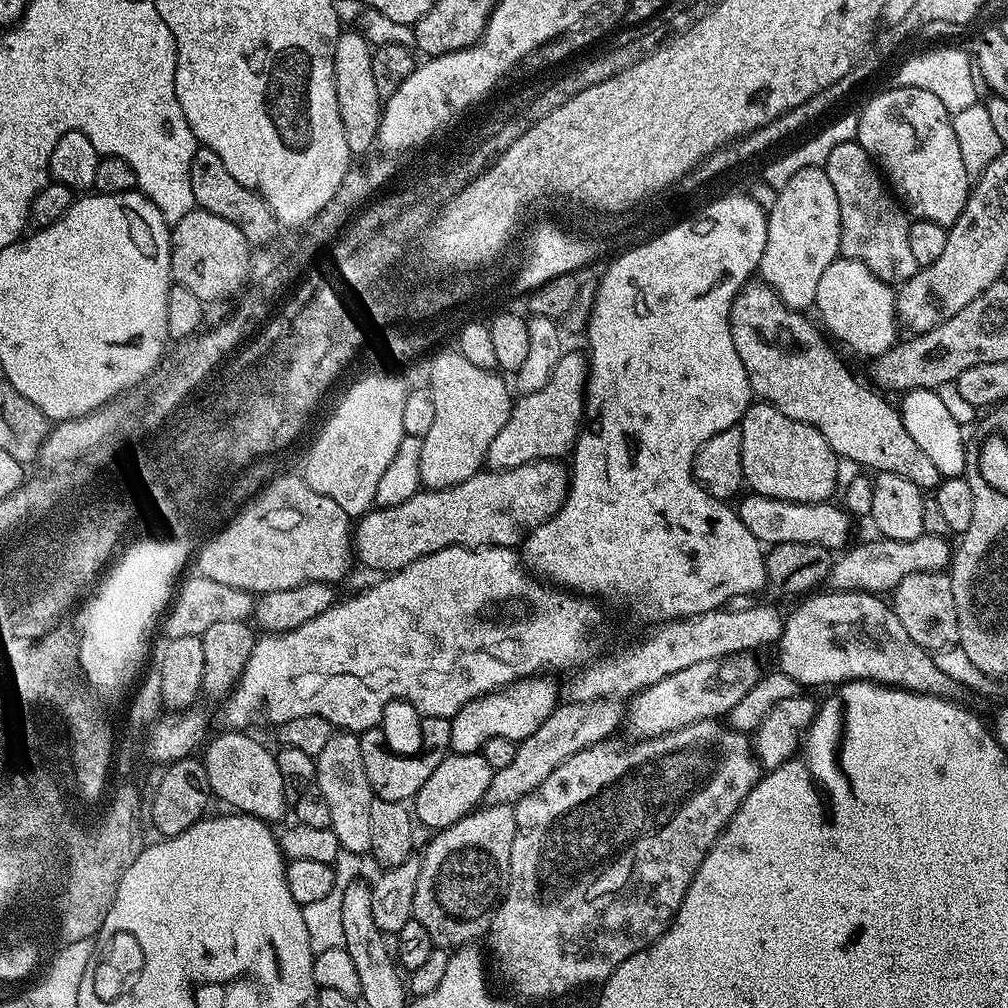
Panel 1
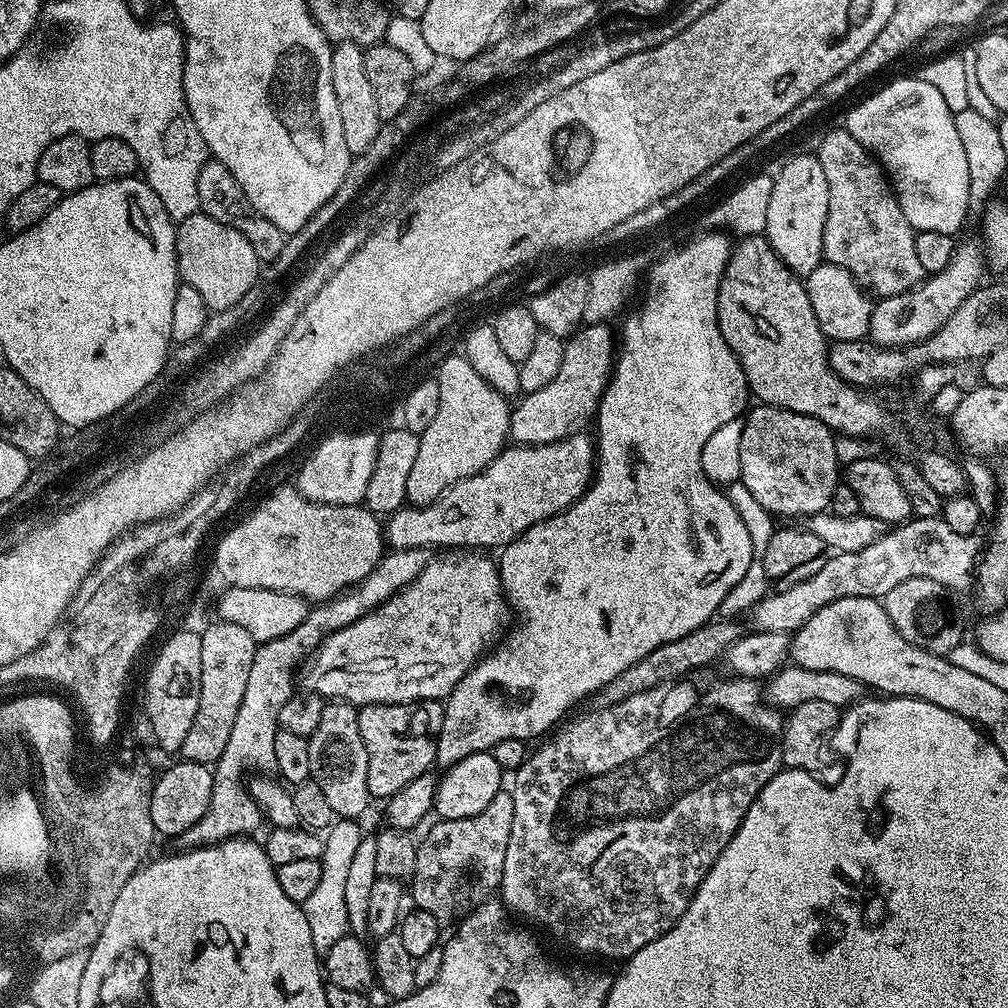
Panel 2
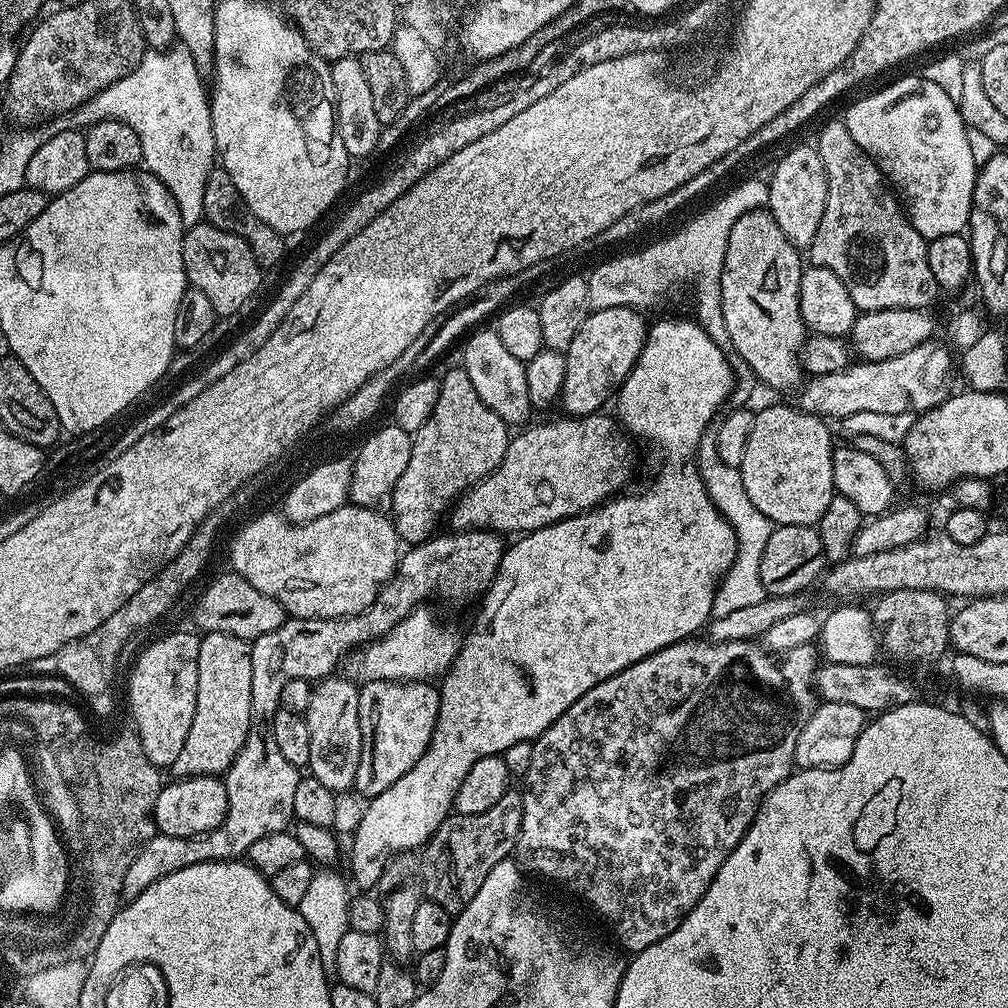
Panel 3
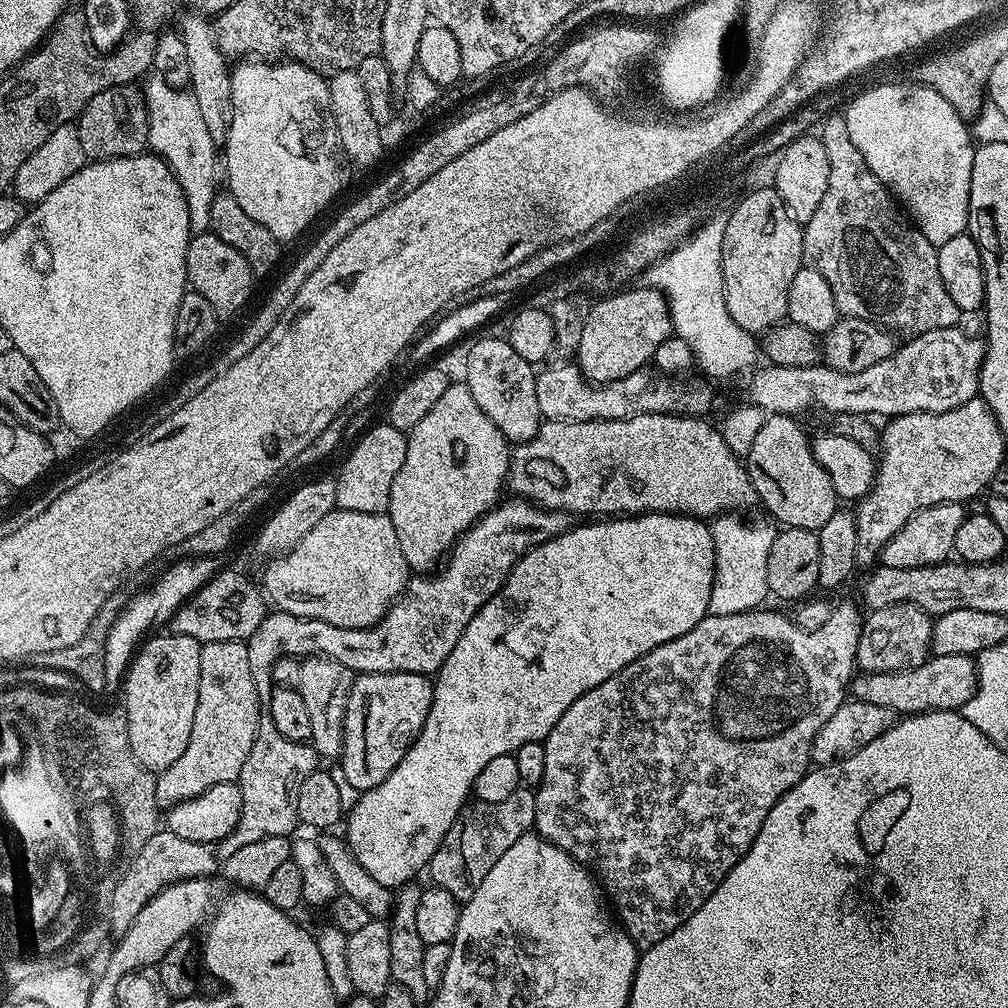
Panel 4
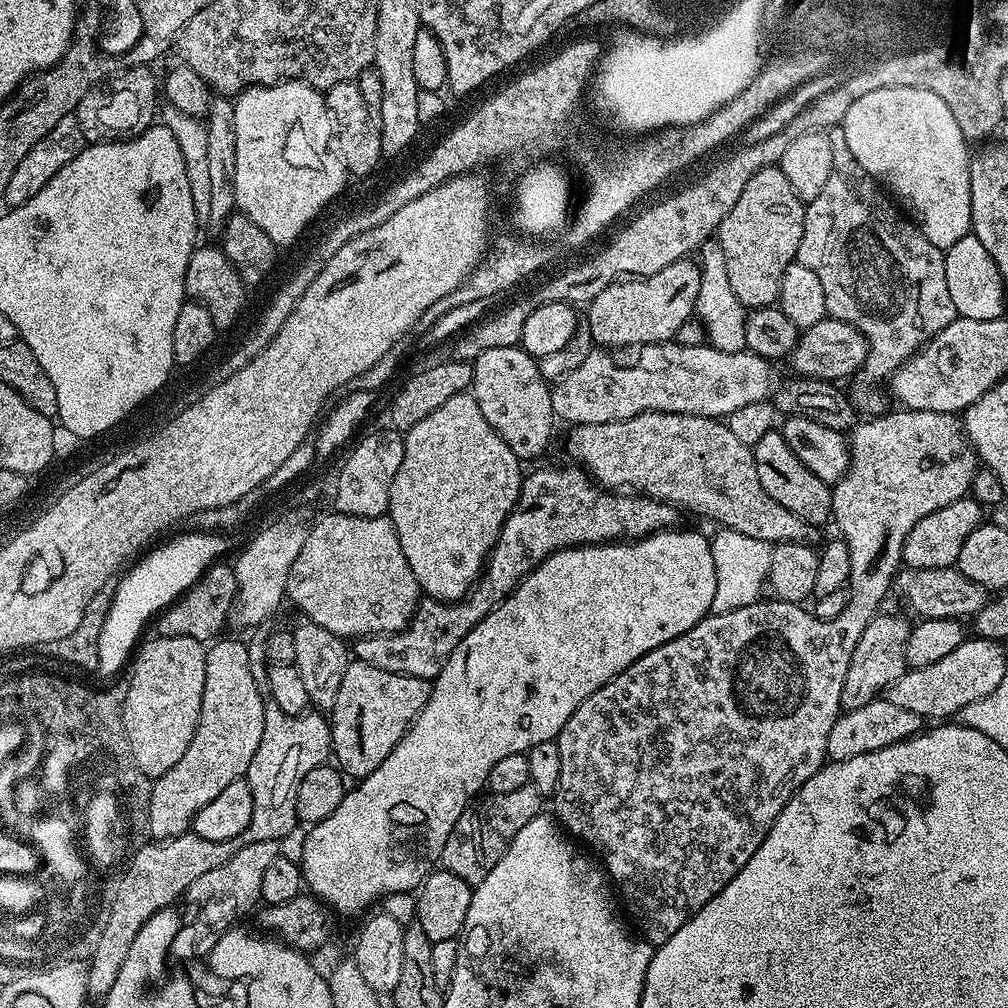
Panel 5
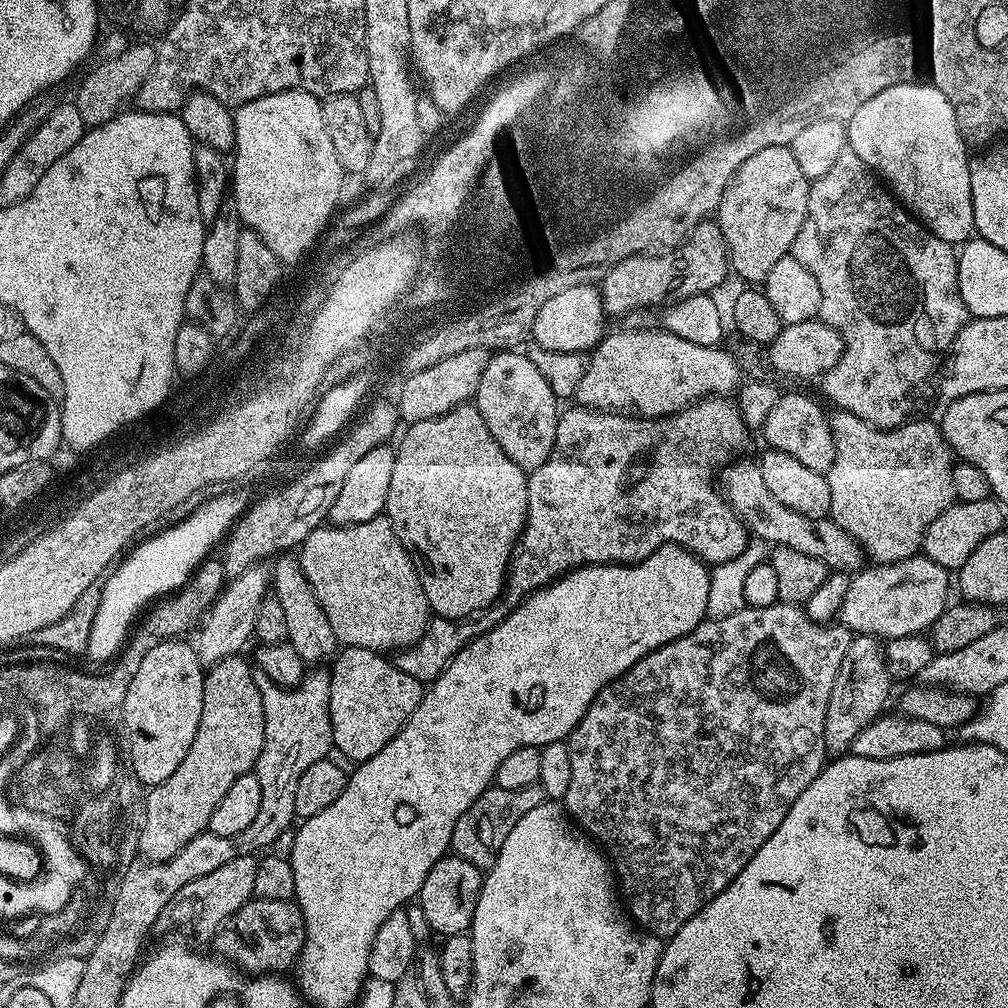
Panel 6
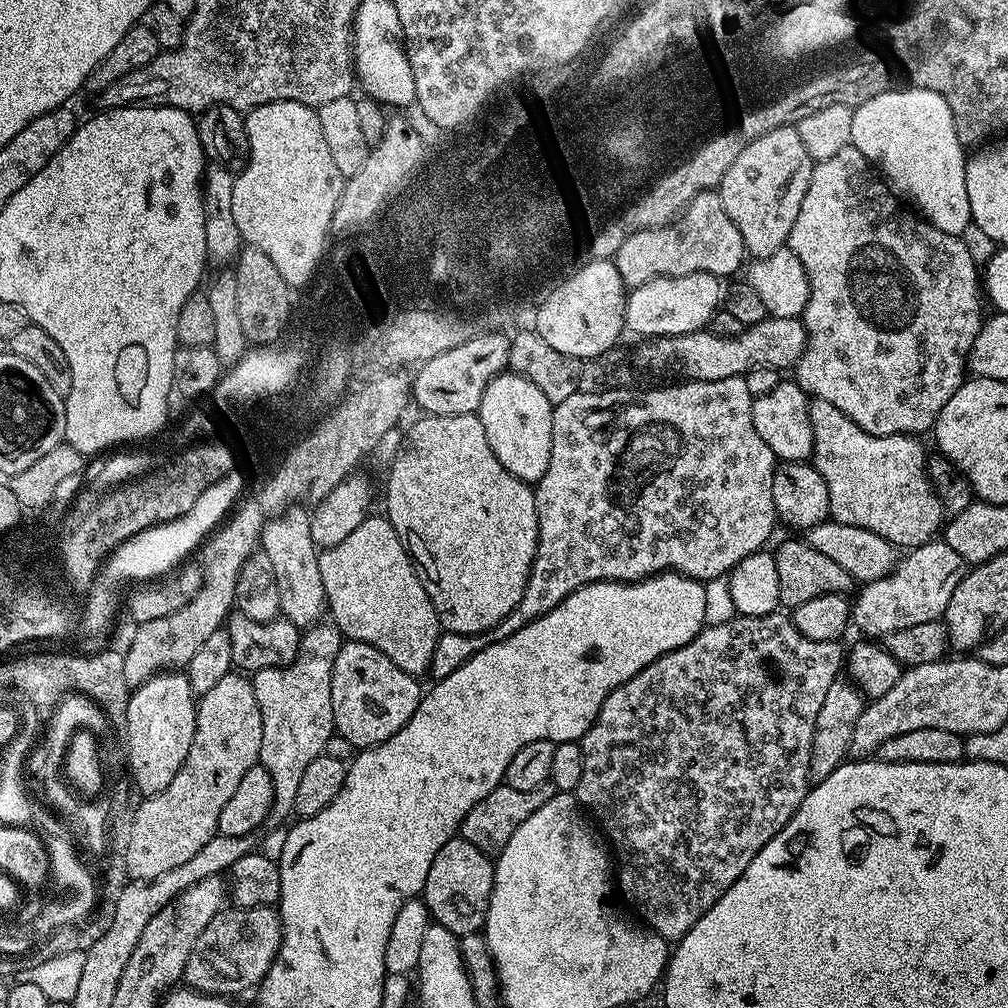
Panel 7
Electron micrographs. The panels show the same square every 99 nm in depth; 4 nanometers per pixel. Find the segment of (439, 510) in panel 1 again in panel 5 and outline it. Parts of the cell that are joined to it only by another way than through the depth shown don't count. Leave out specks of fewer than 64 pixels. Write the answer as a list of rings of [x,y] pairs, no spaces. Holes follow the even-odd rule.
[[[643,412],[618,422],[577,424],[569,432],[572,433],[568,436],[568,452],[576,459],[573,461],[605,490],[649,496],[651,500],[671,504],[681,513],[693,512],[696,516],[705,516],[720,528],[738,530],[738,534],[750,534],[750,538],[762,538],[762,542],[773,546],[816,546],[821,543],[821,529],[817,525],[798,518],[798,514],[790,514],[786,506],[778,506],[778,502],[774,502],[774,498],[762,490],[752,448],[740,442],[723,419],[669,412]]]

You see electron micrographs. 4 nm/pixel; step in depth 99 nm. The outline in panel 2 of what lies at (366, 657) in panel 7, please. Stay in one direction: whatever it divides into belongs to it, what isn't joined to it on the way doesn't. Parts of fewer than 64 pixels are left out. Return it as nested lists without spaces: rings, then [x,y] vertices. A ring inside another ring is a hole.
[[[426,700],[416,710],[415,716],[407,704],[365,704],[359,709],[358,726],[362,730],[368,759],[366,786],[369,797],[390,798],[436,764],[436,739],[442,730],[444,704],[438,700]]]

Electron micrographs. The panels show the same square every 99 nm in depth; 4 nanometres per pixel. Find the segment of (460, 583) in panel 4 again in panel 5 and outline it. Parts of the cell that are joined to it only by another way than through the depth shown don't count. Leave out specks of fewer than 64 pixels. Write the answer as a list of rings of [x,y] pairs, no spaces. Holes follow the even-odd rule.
[[[579,466],[572,468],[540,468],[523,477],[520,482],[520,503],[508,515],[500,531],[500,537],[492,553],[486,561],[486,570],[480,573],[475,588],[462,600],[445,602],[442,600],[421,599],[416,606],[416,613],[408,627],[392,634],[392,652],[408,652],[408,676],[422,678],[429,682],[435,680],[436,675],[446,666],[446,658],[454,654],[454,646],[490,614],[528,575],[537,568],[550,554],[561,552],[564,548],[582,548],[585,544],[607,544],[609,542],[631,542],[643,540],[645,536],[653,536],[656,532],[672,530],[677,527],[677,509],[671,504],[664,504],[660,500],[651,500],[649,496],[632,494],[617,494],[612,490],[605,490]]]

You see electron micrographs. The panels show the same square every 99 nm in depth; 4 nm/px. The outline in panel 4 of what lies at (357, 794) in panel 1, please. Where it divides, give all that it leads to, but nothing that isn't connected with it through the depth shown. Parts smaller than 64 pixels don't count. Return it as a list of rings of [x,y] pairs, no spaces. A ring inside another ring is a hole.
[[[309,656],[300,660],[302,675],[296,691],[302,694],[302,702],[306,702],[306,711],[310,717],[310,744],[316,749],[317,757],[339,757],[344,741],[344,719],[346,718],[346,702],[350,698],[350,690],[354,673],[334,658]]]

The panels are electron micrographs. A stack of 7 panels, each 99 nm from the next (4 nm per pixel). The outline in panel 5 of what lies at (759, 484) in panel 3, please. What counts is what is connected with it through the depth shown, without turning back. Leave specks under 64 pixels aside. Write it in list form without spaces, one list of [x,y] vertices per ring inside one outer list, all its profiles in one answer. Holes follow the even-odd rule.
[[[773,430],[762,435],[752,448],[754,462],[758,466],[758,478],[762,482],[762,490],[778,502],[778,506],[786,506],[790,514],[798,514],[806,522],[817,526],[829,523],[832,514],[832,488],[818,478],[818,474],[810,474],[802,462],[798,462],[798,454],[786,446],[783,431]]]

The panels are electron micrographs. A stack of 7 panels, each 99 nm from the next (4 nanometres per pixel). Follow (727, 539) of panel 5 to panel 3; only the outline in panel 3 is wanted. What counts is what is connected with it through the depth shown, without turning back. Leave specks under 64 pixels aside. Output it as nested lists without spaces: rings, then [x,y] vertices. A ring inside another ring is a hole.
[[[715,420],[708,424],[699,438],[696,448],[696,471],[700,473],[702,482],[710,494],[716,509],[728,519],[736,535],[736,553],[734,562],[728,572],[721,577],[718,590],[714,594],[712,616],[726,618],[726,614],[754,606],[762,602],[766,595],[762,586],[762,550],[766,550],[766,542],[770,542],[770,534],[774,527],[772,520],[750,502],[750,494],[746,494],[746,486],[742,486],[742,474],[739,468],[728,468],[719,457],[717,448],[721,421]]]

